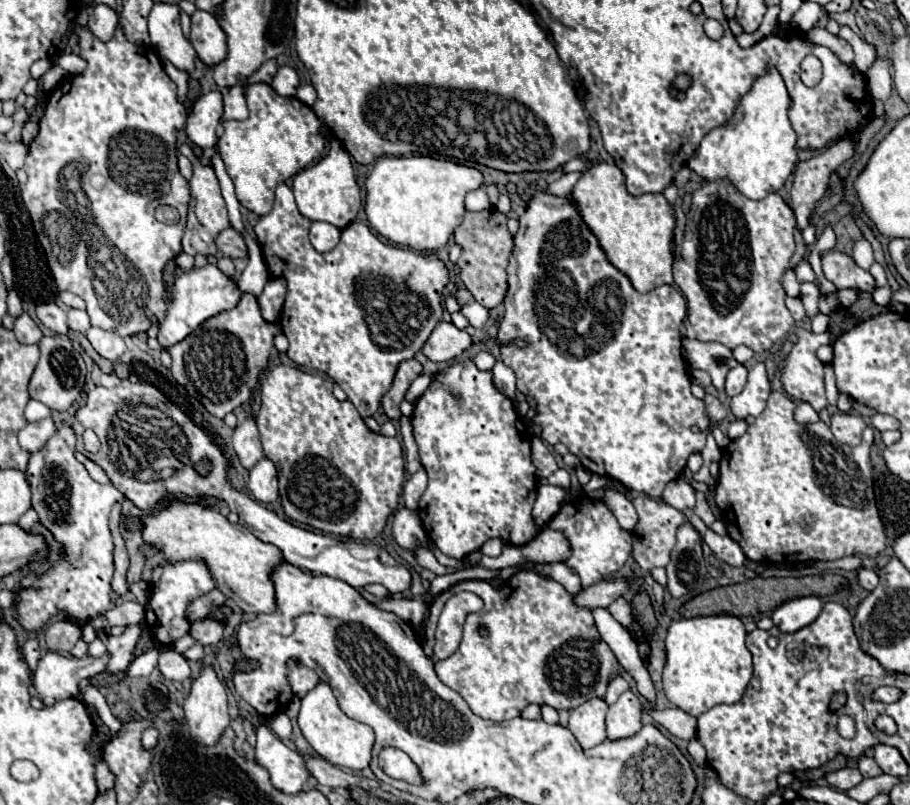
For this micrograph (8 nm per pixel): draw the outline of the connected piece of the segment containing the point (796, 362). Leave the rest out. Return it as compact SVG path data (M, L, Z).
M797 327L797 343L793 345L791 353L787 355L787 363L783 367L783 389L787 391L789 397L797 399L797 401L805 401L809 403L815 411L821 411L827 407L827 397L825 397L825 389L823 389L823 363L817 359L815 351L825 345L825 343L833 343L833 333L827 329L825 333L813 333L807 331L803 327Z

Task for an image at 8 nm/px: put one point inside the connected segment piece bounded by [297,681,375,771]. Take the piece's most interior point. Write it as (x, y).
(343, 741)

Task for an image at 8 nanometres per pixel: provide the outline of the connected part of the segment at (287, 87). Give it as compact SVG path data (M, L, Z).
M283 65L283 67L277 69L277 75L273 77L271 87L283 97L293 97L295 91L297 91L297 83L299 83L297 81L297 73L291 67Z

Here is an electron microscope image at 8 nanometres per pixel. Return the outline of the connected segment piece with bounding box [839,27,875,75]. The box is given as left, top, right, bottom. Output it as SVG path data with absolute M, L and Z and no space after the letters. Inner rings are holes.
M841 27L839 35L851 43L851 47L853 47L853 51L855 51L855 67L857 67L857 71L859 71L861 75L867 75L869 67L871 67L873 61L875 61L875 47L869 45L869 43L865 43L865 41L863 41L857 33L853 33L849 27Z

